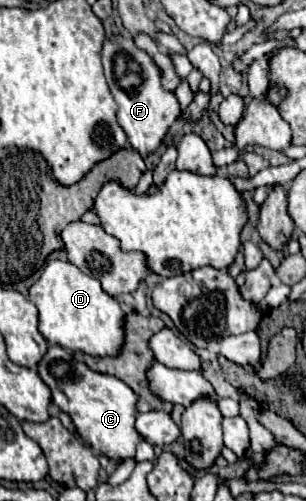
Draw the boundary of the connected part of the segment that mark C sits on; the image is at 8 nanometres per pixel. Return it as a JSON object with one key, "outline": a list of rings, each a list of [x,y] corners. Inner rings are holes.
{"outline":[[[48,346],[46,354],[36,366],[36,372],[52,390],[52,404],[72,418],[78,434],[96,454],[104,454],[114,460],[134,456],[136,444],[142,440],[142,436],[134,430],[138,398],[130,386],[116,376],[94,372],[86,364],[76,362],[72,352],[62,346]]]}

